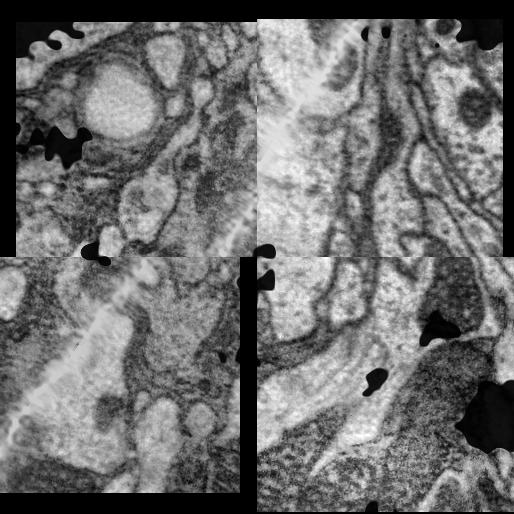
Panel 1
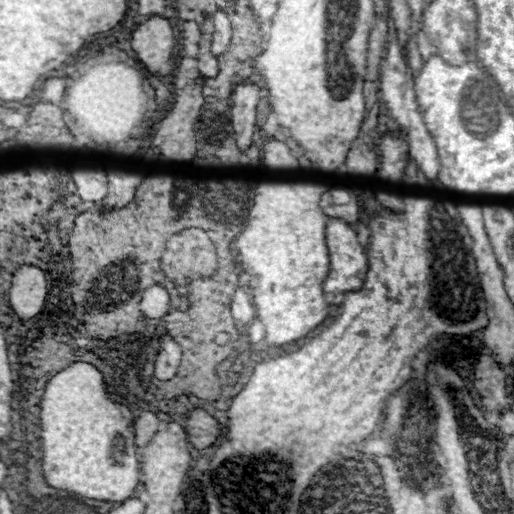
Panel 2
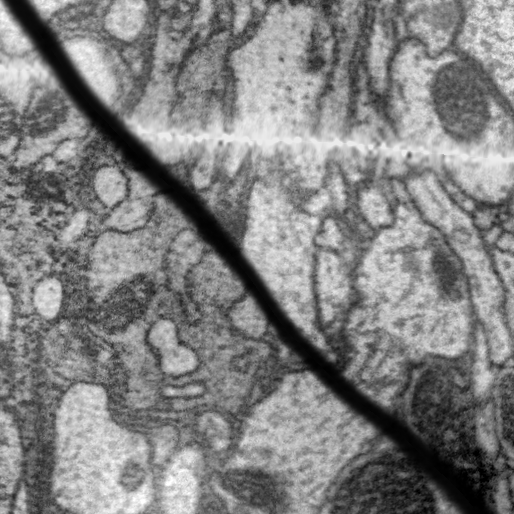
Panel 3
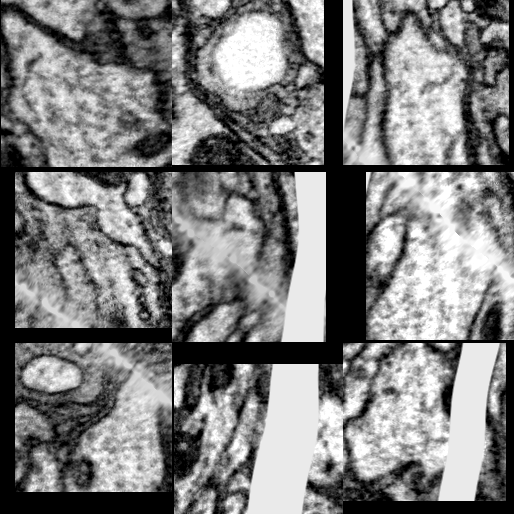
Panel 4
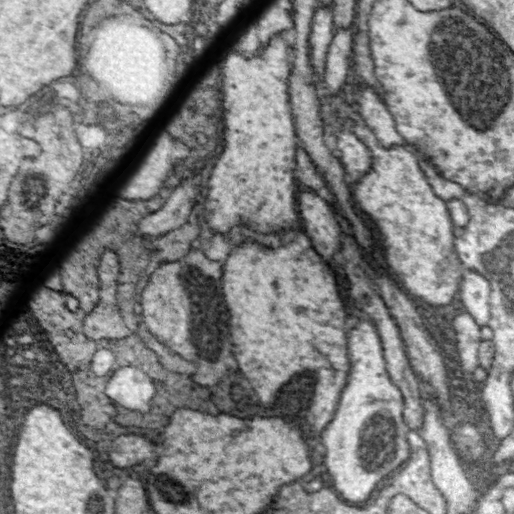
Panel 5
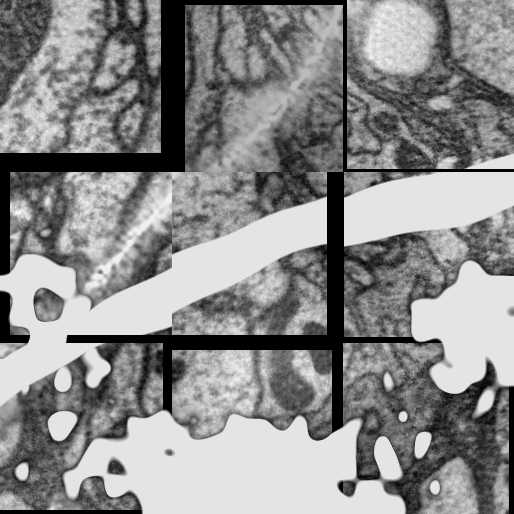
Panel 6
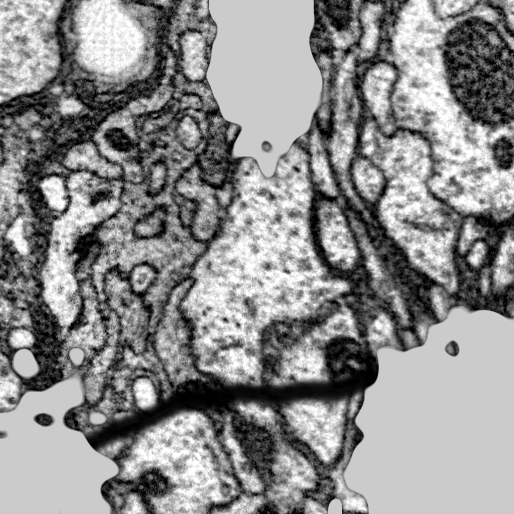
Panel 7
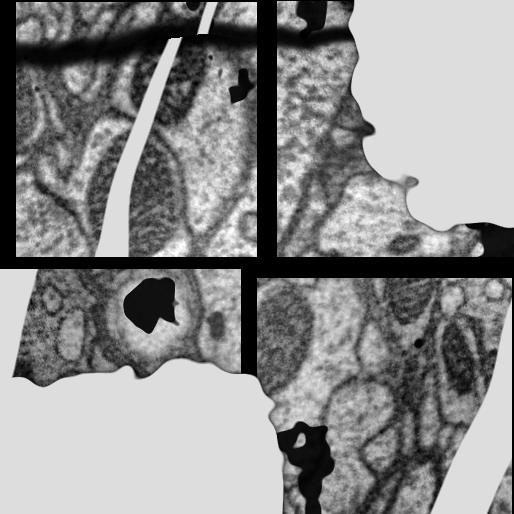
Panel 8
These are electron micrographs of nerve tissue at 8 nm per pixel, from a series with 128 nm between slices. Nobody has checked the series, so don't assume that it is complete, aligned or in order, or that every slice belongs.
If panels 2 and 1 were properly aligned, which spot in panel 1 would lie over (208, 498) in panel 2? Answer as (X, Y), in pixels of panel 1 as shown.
(195, 483)

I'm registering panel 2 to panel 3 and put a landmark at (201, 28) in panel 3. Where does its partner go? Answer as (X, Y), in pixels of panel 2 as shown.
(221, 43)

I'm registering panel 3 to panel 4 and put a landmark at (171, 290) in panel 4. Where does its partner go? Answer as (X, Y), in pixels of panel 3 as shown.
(67, 286)

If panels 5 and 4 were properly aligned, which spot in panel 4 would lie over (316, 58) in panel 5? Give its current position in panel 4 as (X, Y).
(376, 77)

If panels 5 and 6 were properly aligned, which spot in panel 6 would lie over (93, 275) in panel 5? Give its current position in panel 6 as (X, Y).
(400, 314)

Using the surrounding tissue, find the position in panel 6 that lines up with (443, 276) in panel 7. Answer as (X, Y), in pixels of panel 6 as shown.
(81, 227)

